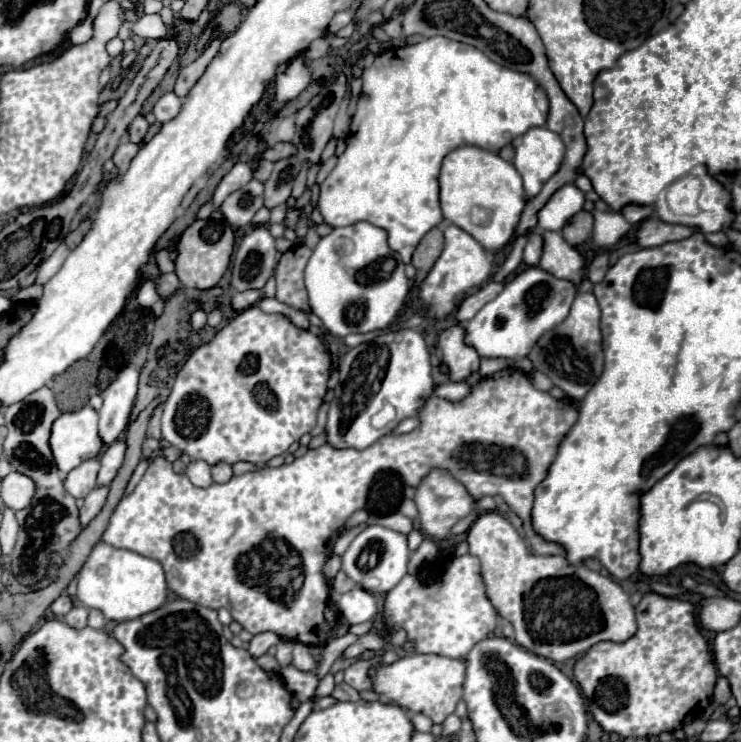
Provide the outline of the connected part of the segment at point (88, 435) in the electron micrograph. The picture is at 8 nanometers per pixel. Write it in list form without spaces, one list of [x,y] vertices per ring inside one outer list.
[[[85,405],[75,413],[63,413],[53,423],[49,443],[57,461],[57,469],[61,469],[63,475],[67,475],[83,461],[95,459],[103,451],[105,443],[99,437],[97,423],[99,413],[91,405]]]

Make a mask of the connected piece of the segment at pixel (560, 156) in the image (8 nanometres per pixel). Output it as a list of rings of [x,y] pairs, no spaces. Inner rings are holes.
[[[533,127],[515,141],[513,165],[519,171],[528,200],[559,171],[565,159],[565,143],[547,127]]]

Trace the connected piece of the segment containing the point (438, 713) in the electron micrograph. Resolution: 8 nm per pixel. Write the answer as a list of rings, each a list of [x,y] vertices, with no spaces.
[[[407,655],[391,665],[381,665],[371,671],[373,689],[387,699],[393,699],[399,707],[411,713],[423,713],[433,723],[443,723],[461,701],[465,665],[459,659],[449,659],[441,655]]]

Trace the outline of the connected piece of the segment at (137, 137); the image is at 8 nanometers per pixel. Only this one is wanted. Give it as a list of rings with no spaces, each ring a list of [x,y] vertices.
[[[137,115],[137,117],[133,119],[133,123],[129,125],[129,141],[141,143],[141,139],[143,139],[145,133],[147,133],[147,129],[149,129],[147,119],[145,119],[143,115]]]

